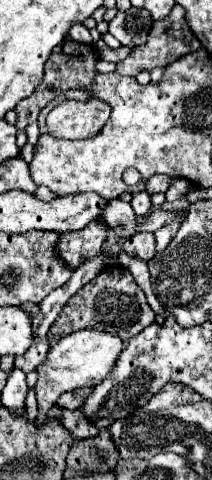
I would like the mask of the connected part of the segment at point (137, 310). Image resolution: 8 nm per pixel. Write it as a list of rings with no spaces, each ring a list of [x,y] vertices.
[[[108,266],[108,268],[104,268],[104,272],[100,272],[92,282],[88,282],[84,288],[80,288],[80,292],[76,292],[68,300],[68,304],[62,308],[60,316],[52,324],[52,328],[48,332],[48,340],[52,344],[52,342],[60,340],[62,336],[68,336],[76,330],[96,328],[96,330],[102,330],[108,334],[118,334],[118,338],[122,338],[122,342],[128,342],[132,336],[136,336],[146,326],[150,326],[154,322],[154,316],[156,314],[148,306],[146,296],[142,292],[142,288],[134,282],[132,274],[122,266]]]

